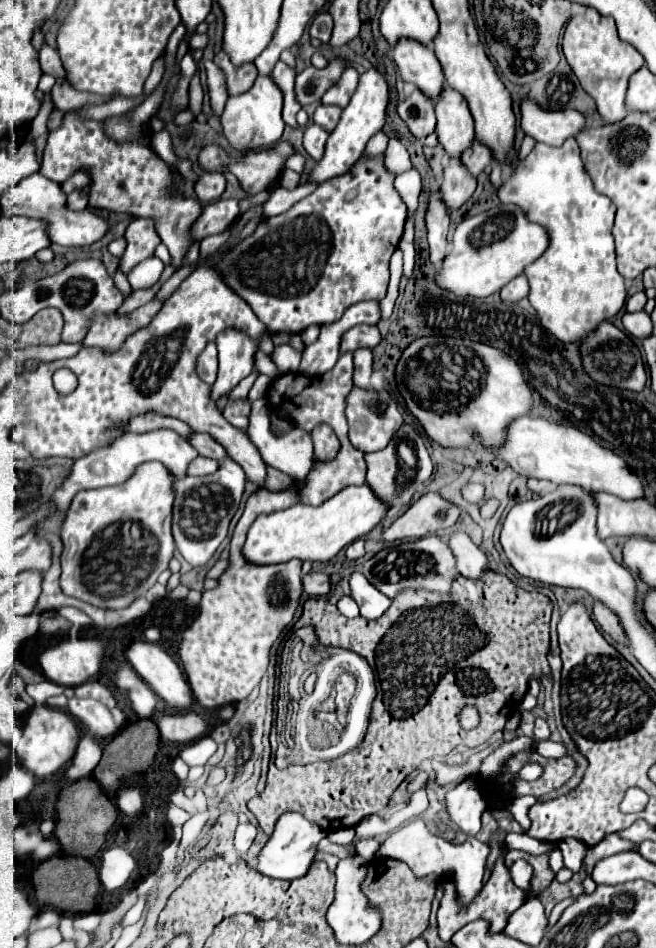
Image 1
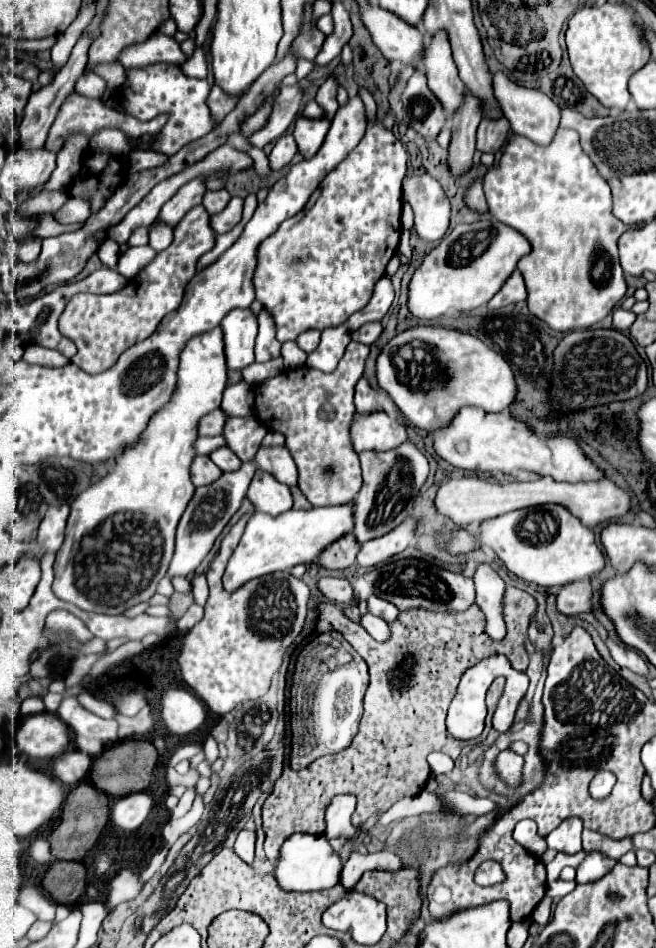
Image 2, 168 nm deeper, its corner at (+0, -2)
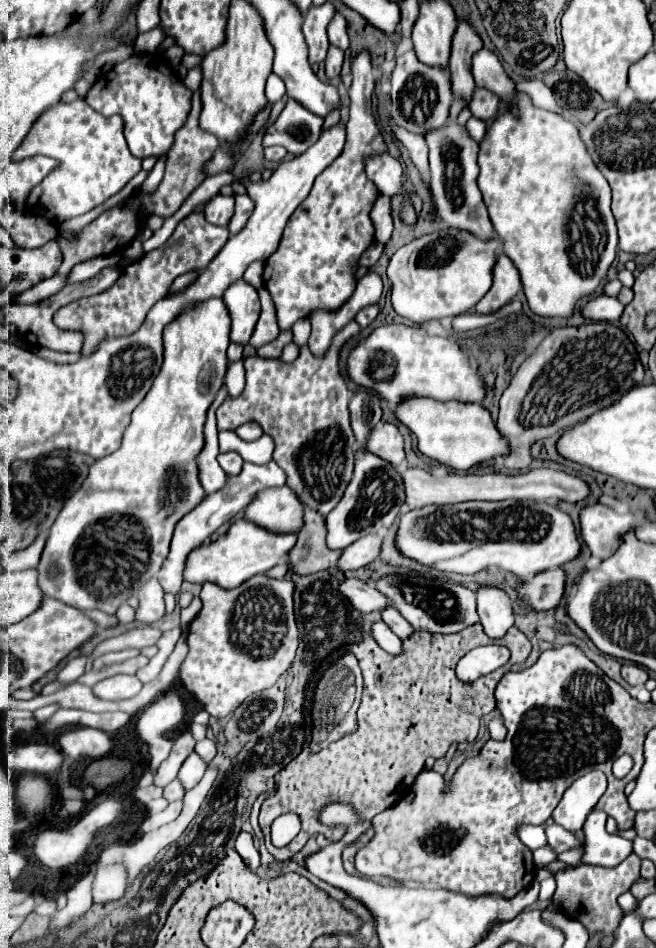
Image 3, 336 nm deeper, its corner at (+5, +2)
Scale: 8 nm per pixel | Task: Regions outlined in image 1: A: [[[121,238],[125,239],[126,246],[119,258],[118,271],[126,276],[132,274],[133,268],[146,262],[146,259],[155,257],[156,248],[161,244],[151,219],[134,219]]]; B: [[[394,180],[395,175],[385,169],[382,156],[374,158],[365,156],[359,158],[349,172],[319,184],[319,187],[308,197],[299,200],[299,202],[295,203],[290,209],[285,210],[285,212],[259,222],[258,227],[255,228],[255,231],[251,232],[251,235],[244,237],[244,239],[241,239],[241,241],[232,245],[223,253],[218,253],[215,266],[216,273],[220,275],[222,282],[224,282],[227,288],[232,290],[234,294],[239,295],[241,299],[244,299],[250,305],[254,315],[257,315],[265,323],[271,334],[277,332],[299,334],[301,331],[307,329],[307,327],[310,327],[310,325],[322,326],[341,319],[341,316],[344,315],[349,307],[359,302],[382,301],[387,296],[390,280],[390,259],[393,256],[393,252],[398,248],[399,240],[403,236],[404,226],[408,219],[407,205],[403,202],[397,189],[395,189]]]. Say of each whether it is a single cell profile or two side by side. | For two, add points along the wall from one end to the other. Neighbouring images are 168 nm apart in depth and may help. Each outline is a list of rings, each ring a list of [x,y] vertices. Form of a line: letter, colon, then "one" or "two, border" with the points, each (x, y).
A: one
B: one

